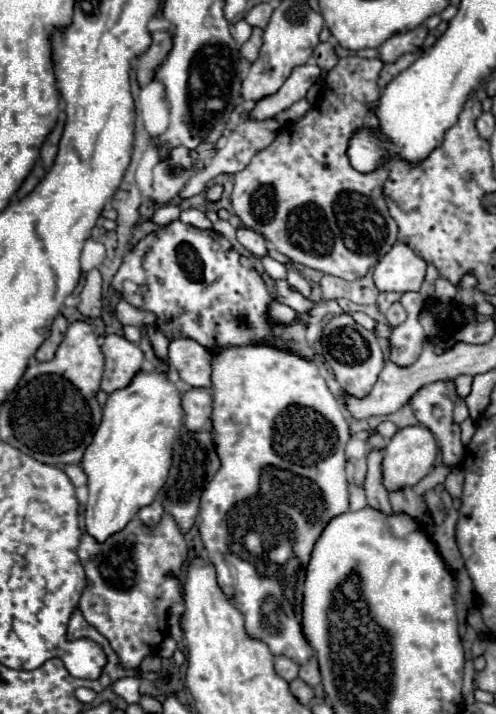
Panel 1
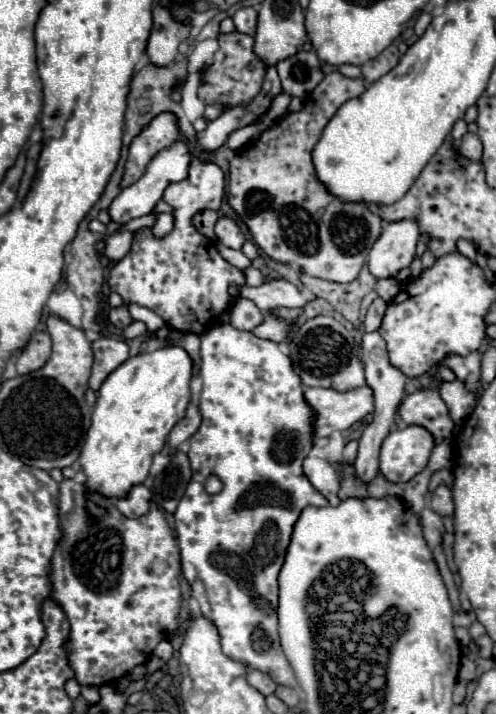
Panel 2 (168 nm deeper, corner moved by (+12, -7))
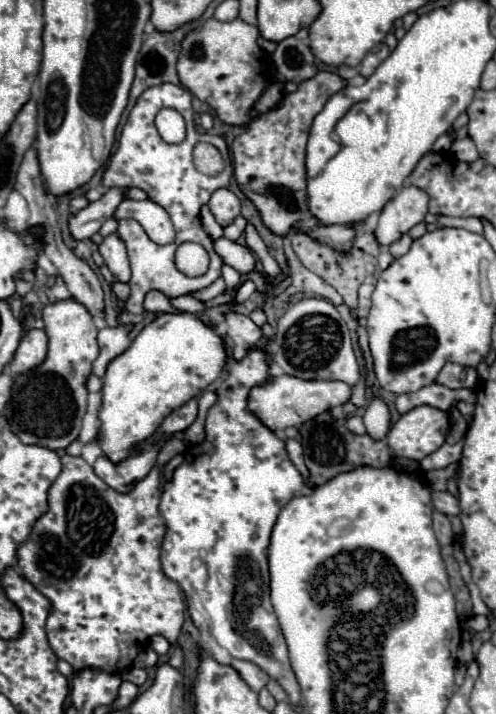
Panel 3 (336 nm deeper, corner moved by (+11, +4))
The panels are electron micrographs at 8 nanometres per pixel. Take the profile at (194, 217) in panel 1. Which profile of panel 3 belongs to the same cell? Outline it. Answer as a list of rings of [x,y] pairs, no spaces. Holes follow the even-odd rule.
[[[125,199],[117,207],[115,217],[139,221],[141,227],[145,229],[145,233],[159,245],[171,243],[175,239],[175,231],[173,231],[173,223],[169,221],[169,213],[165,213],[165,209],[161,209],[161,205],[157,205],[153,201]]]

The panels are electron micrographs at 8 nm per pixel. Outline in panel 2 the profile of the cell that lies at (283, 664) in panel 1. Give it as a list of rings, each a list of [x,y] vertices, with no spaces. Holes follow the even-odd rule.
[[[248,670],[246,680],[250,682],[250,686],[254,686],[254,688],[256,688],[260,694],[264,694],[264,696],[274,694],[274,690],[276,690],[276,682],[274,682],[270,676],[264,676],[262,672]]]

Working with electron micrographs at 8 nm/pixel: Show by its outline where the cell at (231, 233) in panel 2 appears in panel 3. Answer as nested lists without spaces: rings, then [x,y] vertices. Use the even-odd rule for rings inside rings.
[[[217,189],[209,199],[209,209],[221,227],[231,225],[241,215],[239,199],[229,189]]]

